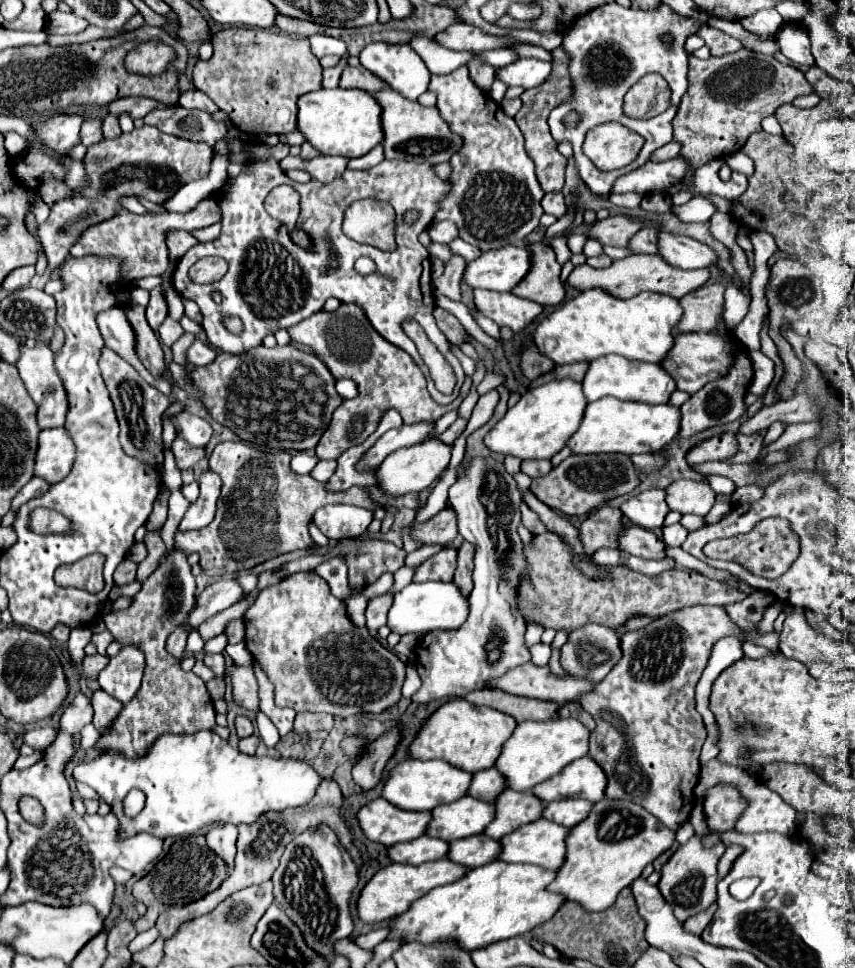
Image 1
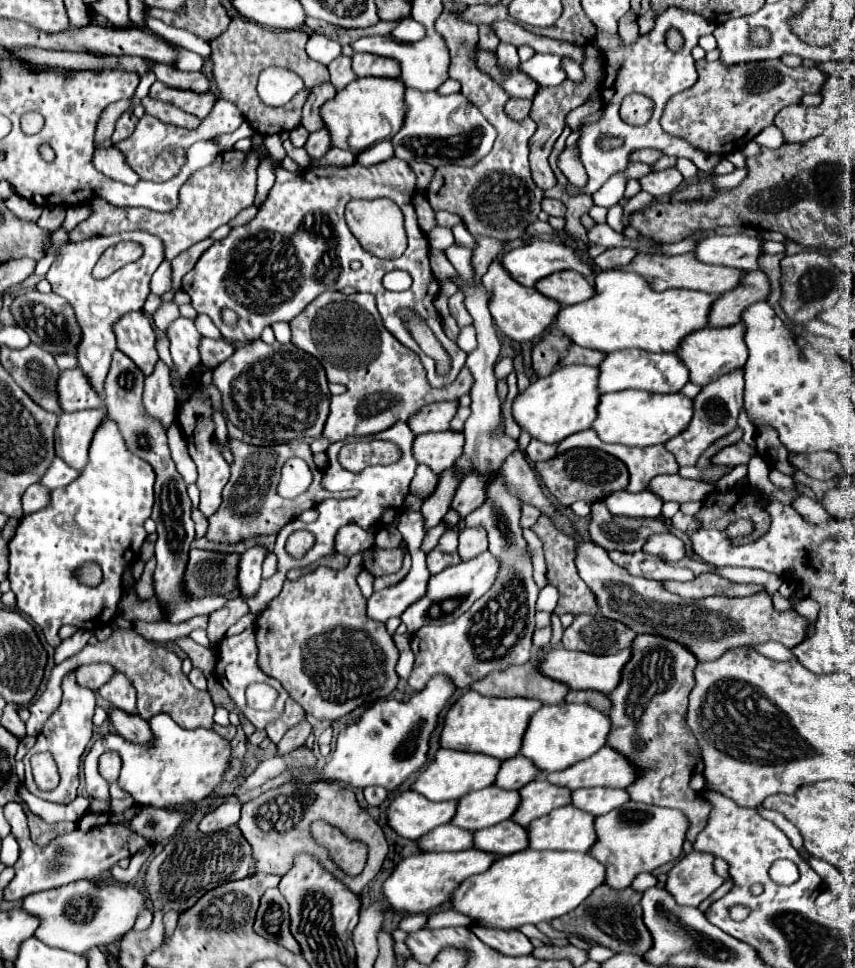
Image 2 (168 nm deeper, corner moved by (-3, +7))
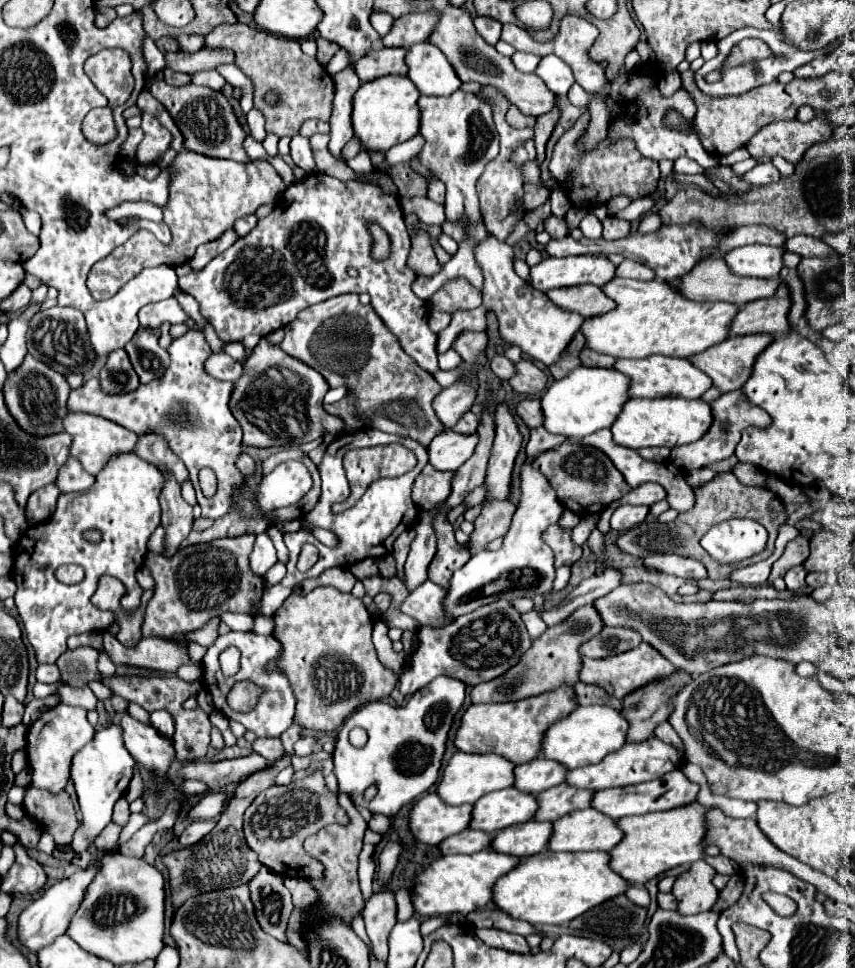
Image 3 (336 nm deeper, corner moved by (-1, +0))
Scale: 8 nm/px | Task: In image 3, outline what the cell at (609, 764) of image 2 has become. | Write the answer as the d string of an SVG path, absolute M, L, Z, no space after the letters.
M651 737L643 743L623 745L623 749L619 749L617 753L611 753L609 757L605 757L605 761L601 761L597 765L587 765L587 767L579 767L579 769L569 771L565 783L579 787L579 789L589 789L589 791L637 785L637 783L645 783L645 781L653 781L657 777L663 777L665 773L679 769L683 763L685 763L685 759L677 753L677 749L673 745L667 745L667 743L659 741L657 737Z

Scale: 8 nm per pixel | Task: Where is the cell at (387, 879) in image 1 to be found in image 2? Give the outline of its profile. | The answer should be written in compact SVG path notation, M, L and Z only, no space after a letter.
M469 848L465 852L423 852L409 856L397 864L393 874L383 884L385 900L391 908L419 914L419 912L431 912L439 906L445 906L451 900L451 894L455 888L469 876L485 872L493 862L497 854L483 852L477 848Z

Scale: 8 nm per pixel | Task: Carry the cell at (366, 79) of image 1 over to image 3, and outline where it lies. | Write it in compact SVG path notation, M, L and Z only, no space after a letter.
M397 47L397 49L379 49L379 51L371 51L367 57L361 57L359 61L355 61L355 73L359 75L359 79L365 81L373 81L385 75L405 75L405 49Z

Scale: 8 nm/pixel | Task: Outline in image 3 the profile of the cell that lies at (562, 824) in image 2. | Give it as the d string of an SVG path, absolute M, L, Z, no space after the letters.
M581 809L577 813L569 813L557 821L553 821L553 833L547 843L551 851L611 851L621 839L621 831L617 823L607 815L601 815L595 809Z

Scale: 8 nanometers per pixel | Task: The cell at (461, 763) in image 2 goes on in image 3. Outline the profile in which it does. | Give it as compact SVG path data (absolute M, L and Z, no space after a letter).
M457 751L447 767L443 769L441 775L441 783L437 785L437 795L441 797L441 801L449 803L449 805L463 805L463 803L475 803L479 797L491 793L491 791L499 791L505 787L513 785L513 763L509 763L505 757L499 755L469 755L469 753L461 753Z

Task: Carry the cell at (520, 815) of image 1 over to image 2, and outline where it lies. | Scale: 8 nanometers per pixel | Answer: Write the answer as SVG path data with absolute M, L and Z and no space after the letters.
M537 778L519 790L521 806L517 808L511 820L515 820L521 826L529 826L533 820L549 814L551 810L571 804L569 788L555 786L551 782L541 782L541 780L545 778Z

